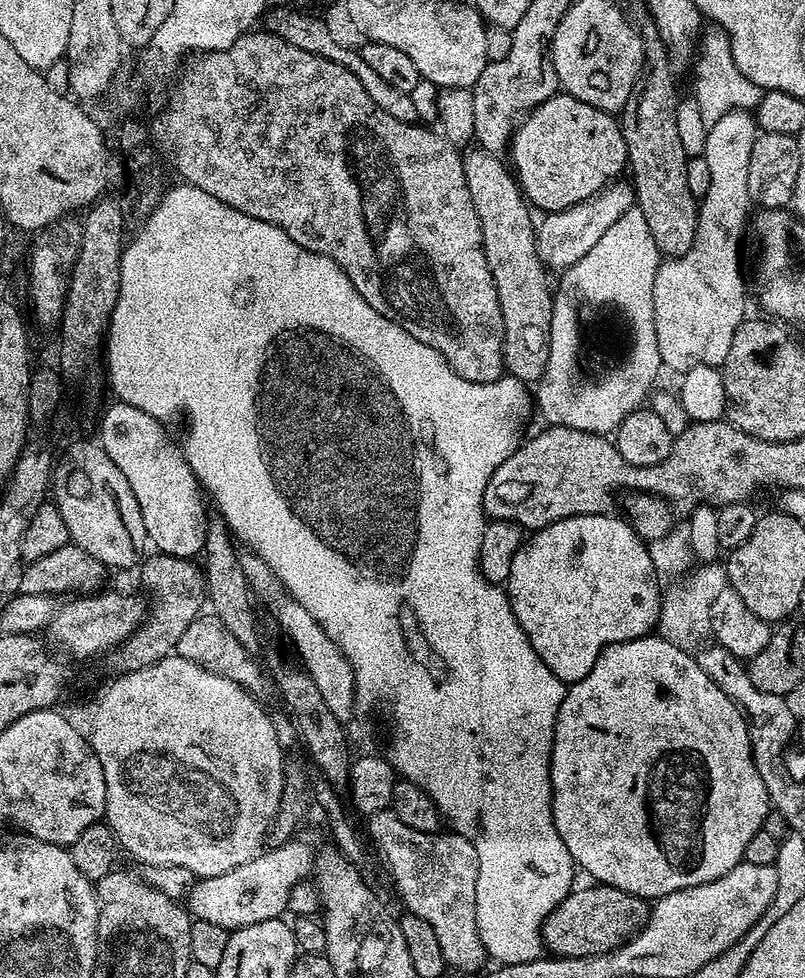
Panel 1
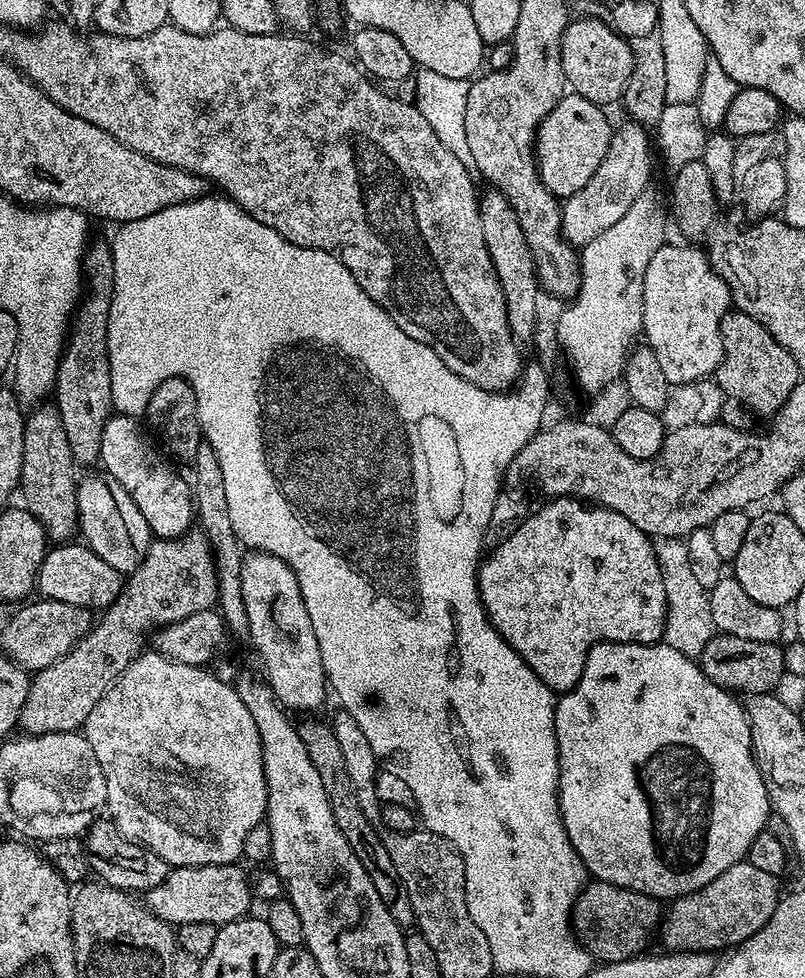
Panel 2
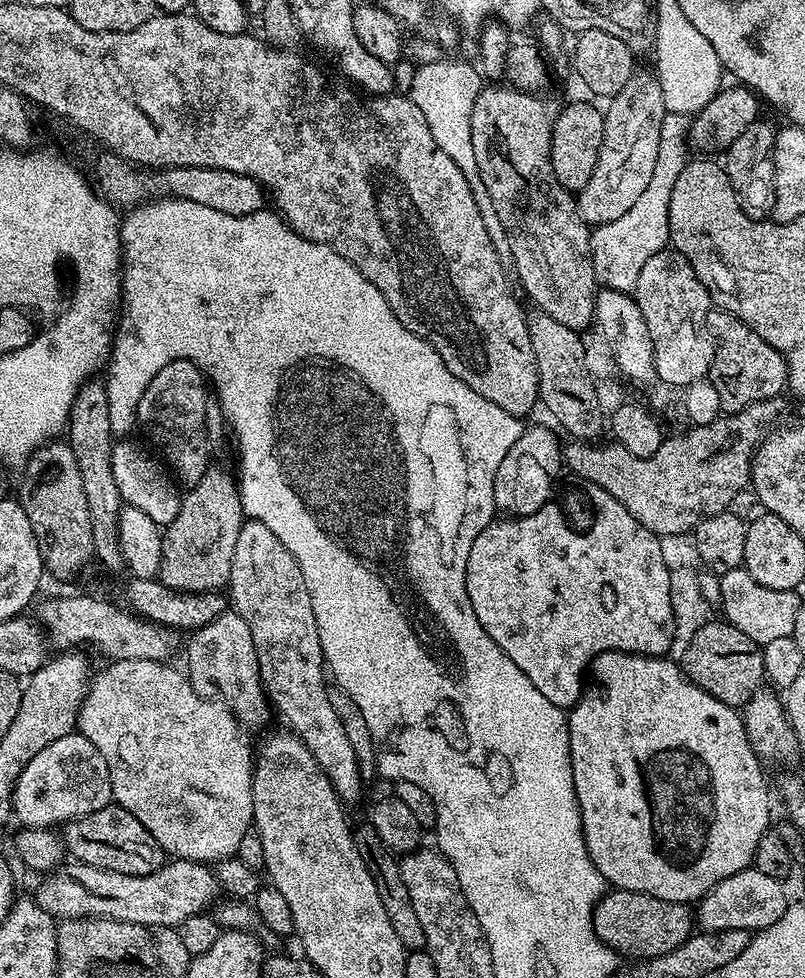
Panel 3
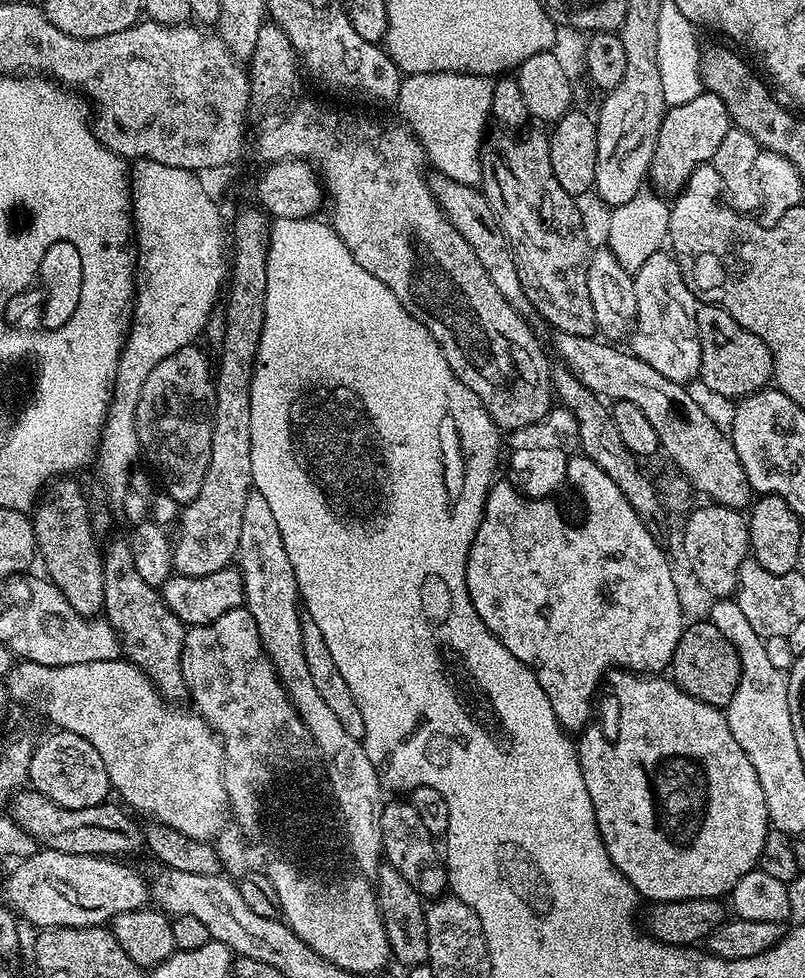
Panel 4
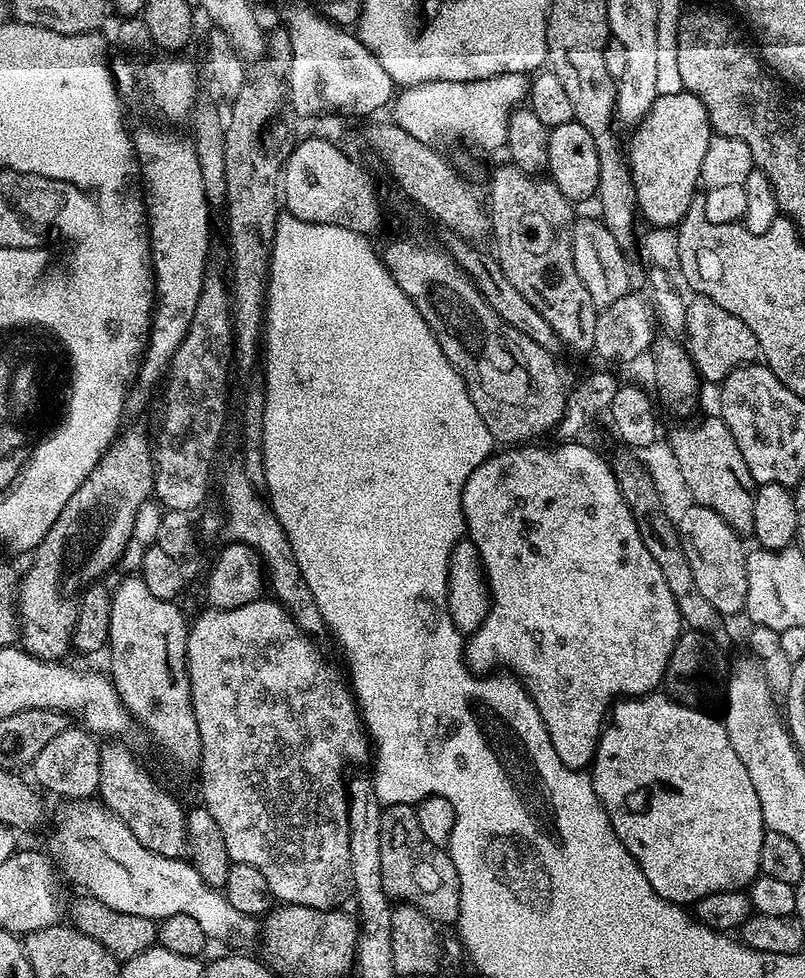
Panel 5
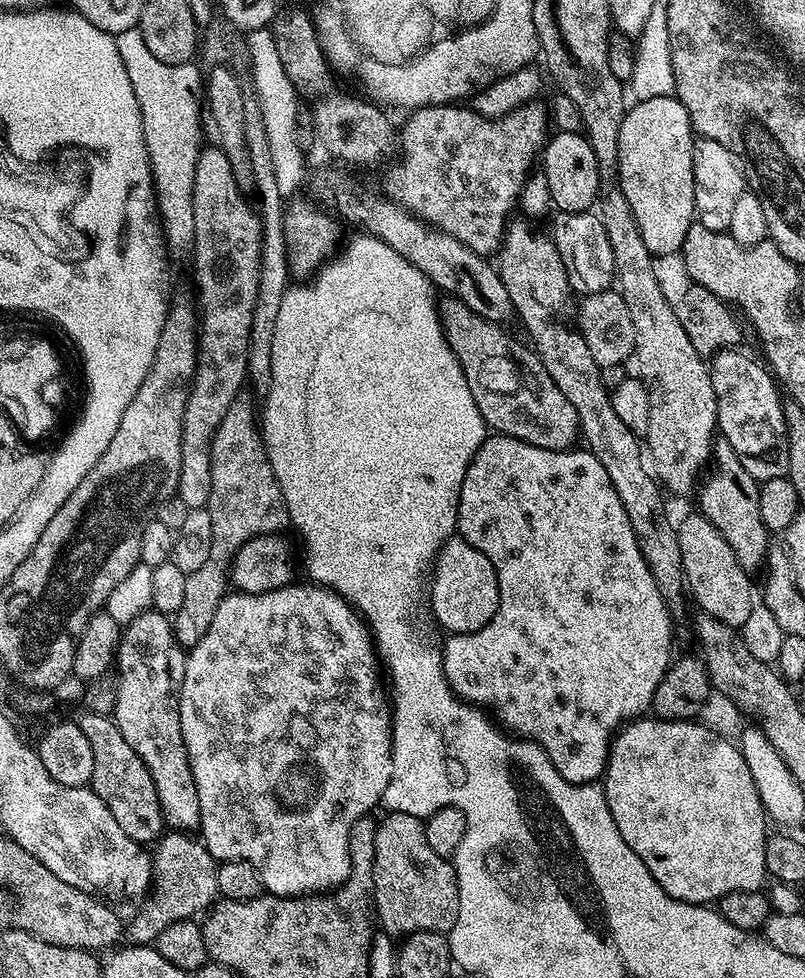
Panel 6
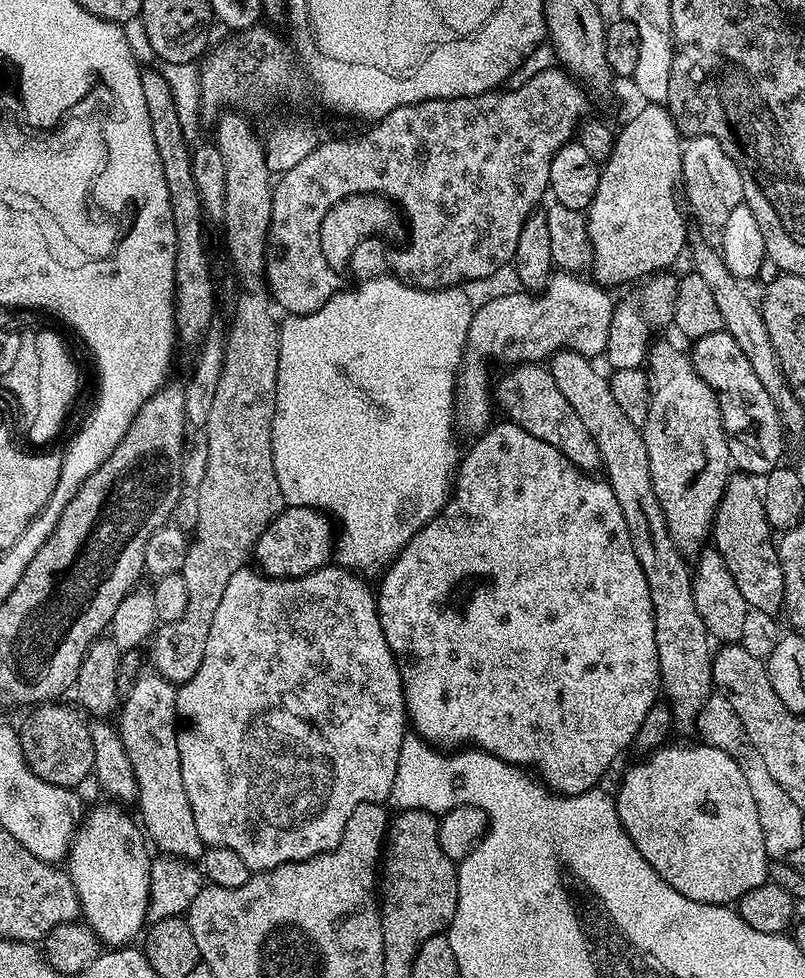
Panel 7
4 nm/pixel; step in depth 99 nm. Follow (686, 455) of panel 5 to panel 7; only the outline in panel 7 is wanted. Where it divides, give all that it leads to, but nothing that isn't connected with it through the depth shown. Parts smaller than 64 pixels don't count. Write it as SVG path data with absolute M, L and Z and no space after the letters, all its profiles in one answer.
M736 470L729 475L726 490L716 507L710 540L716 552L722 554L726 570L734 574L734 582L738 582L738 590L742 590L742 598L746 598L749 609L762 610L766 614L776 616L784 608L784 575L780 565L780 554L774 543L774 529L766 518L761 485L749 473Z

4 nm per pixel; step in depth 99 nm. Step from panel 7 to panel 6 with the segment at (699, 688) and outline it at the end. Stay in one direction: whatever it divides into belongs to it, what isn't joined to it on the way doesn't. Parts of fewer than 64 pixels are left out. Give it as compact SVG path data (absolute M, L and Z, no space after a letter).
M513 219L504 231L498 253L498 271L510 294L515 315L518 320L520 316L521 322L528 327L533 340L531 343L540 355L542 366L546 366L546 374L554 378L554 386L558 386L558 390L566 394L566 402L574 406L580 423L580 436L588 443L585 444L587 451L592 452L594 458L602 462L606 474L610 474L610 482L614 482L614 490L618 490L618 498L622 498L626 518L630 518L630 526L654 582L665 604L669 609L676 610L684 596L686 600L686 581L676 529L673 521L668 521L664 513L664 500L660 497L661 485L649 465L648 468L644 465L645 453L641 441L618 419L610 390L602 382L602 370L598 362L594 362L594 354L590 354L586 338L575 327L568 328L567 322L560 320L560 315L574 299L574 293L556 243L547 231L539 232L531 228L536 226L527 219L519 219Z

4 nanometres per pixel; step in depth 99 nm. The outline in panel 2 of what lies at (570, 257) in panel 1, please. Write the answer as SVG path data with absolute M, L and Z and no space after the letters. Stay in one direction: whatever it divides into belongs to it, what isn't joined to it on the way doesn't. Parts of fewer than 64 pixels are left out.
M627 123L621 128L619 125L613 131L610 150L606 150L606 158L602 158L602 166L598 166L598 170L594 170L594 178L590 178L590 182L586 182L586 186L582 186L582 190L578 190L573 196L567 197L563 201L560 229L564 231L564 239L573 246L583 246L594 242L594 238L598 238L598 234L602 234L602 230L614 226L614 222L618 222L618 218L622 218L622 214L626 214L626 210L630 210L630 206L634 206L634 202L649 187L648 179L652 176L652 148L654 152L649 129L639 123Z

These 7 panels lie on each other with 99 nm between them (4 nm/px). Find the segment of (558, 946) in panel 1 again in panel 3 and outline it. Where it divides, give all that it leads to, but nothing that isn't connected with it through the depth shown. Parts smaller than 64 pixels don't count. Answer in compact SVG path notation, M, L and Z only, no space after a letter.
M617 888L605 891L596 903L592 925L607 948L614 949L621 957L633 956L633 961L643 962L682 946L694 931L694 912L682 902L666 902L654 898L654 894Z

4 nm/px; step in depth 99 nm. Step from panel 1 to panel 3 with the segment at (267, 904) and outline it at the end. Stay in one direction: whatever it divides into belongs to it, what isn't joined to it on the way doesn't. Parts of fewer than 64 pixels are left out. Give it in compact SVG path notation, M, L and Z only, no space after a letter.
M169 859L154 874L118 874L79 862L68 862L47 873L40 884L38 903L54 918L77 920L83 916L101 916L131 924L142 924L149 930L176 928L194 914L205 911L208 903L221 891L213 869L198 860Z

